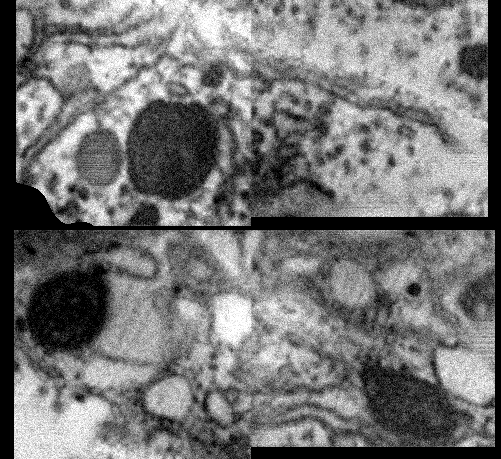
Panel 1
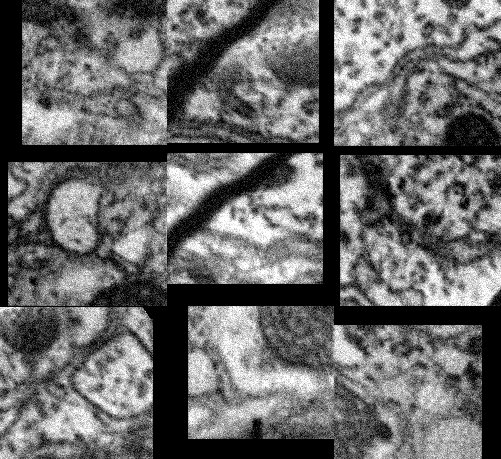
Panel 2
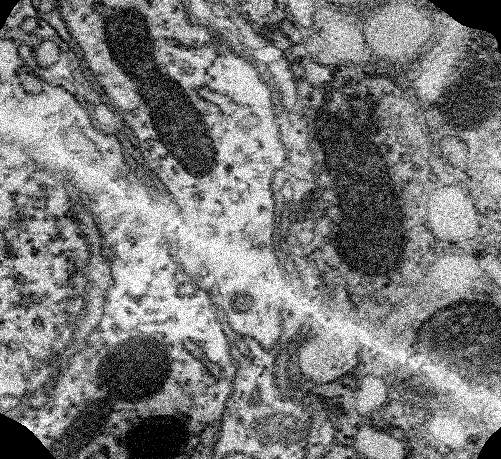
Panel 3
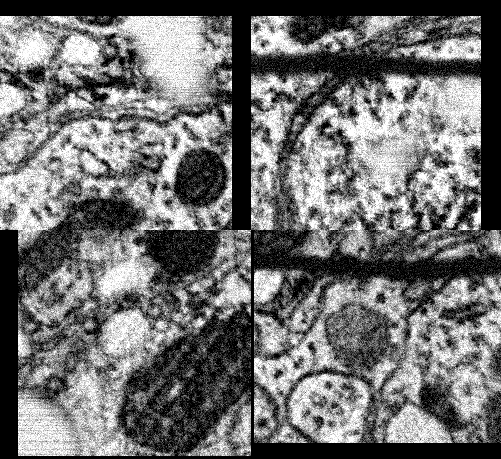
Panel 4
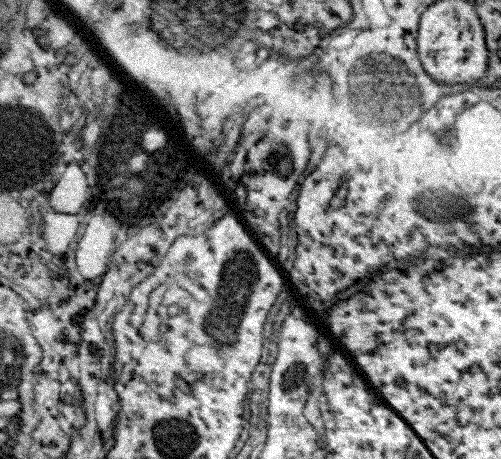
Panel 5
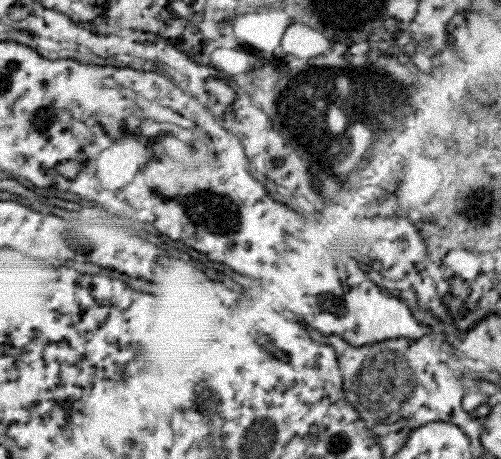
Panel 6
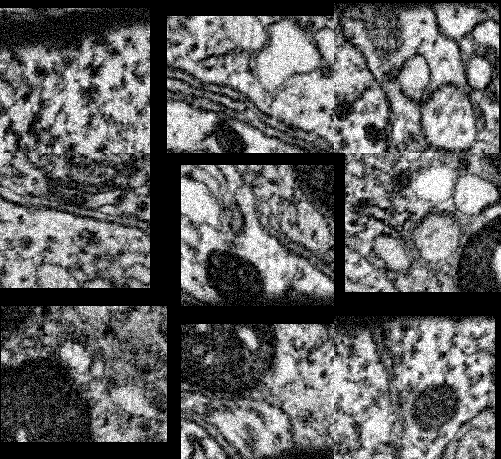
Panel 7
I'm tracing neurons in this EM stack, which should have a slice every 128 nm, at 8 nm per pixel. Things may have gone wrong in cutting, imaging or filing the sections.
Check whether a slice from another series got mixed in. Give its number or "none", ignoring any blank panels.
none

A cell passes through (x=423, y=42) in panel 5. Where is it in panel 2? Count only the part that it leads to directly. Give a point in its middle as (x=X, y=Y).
(x=122, y=379)

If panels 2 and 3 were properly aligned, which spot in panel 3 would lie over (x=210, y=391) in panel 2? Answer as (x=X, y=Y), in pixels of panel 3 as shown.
(x=476, y=226)

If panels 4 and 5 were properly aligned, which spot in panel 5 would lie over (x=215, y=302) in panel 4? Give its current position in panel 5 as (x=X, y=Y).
(x=79, y=177)

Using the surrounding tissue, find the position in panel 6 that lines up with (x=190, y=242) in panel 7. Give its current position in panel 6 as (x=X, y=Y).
(x=182, y=190)

